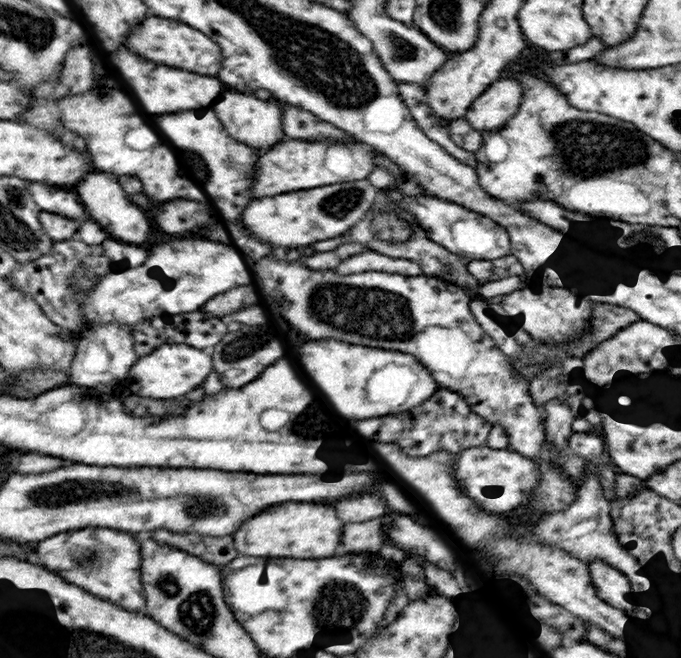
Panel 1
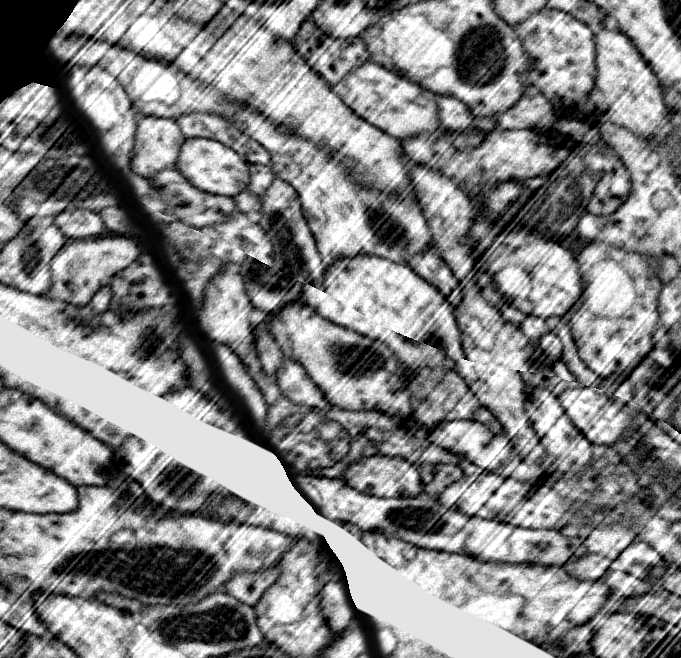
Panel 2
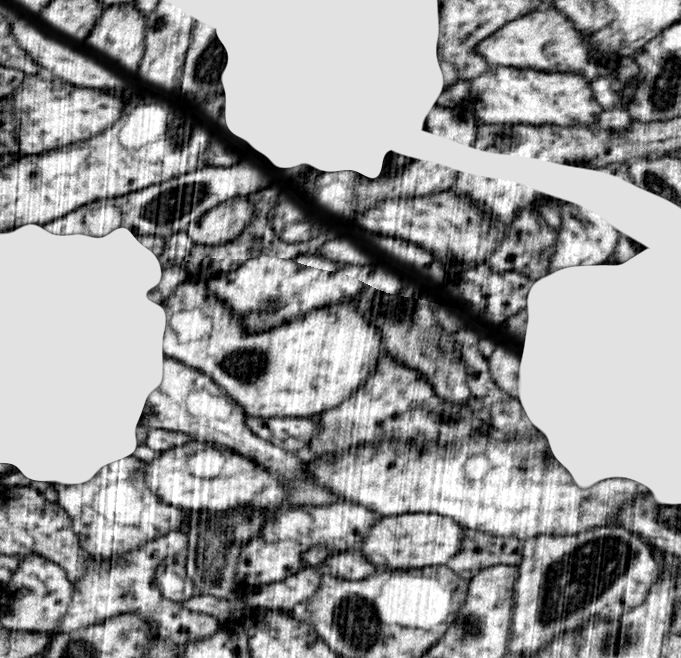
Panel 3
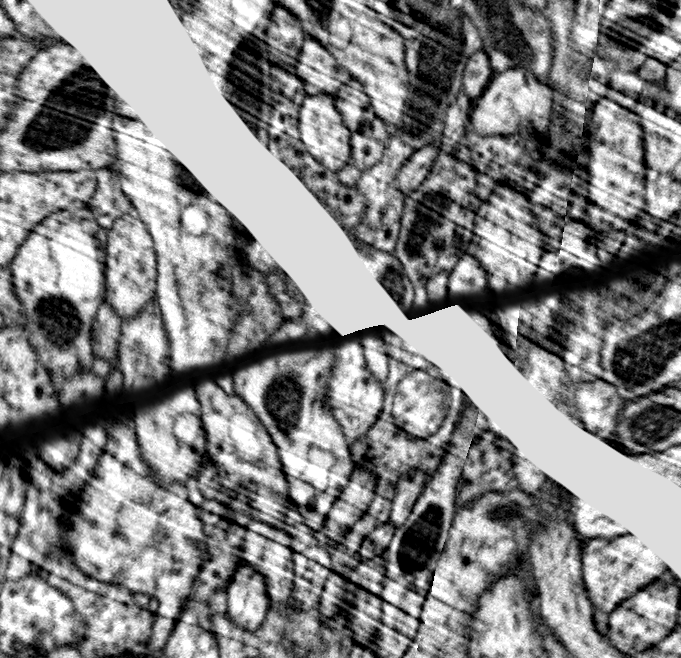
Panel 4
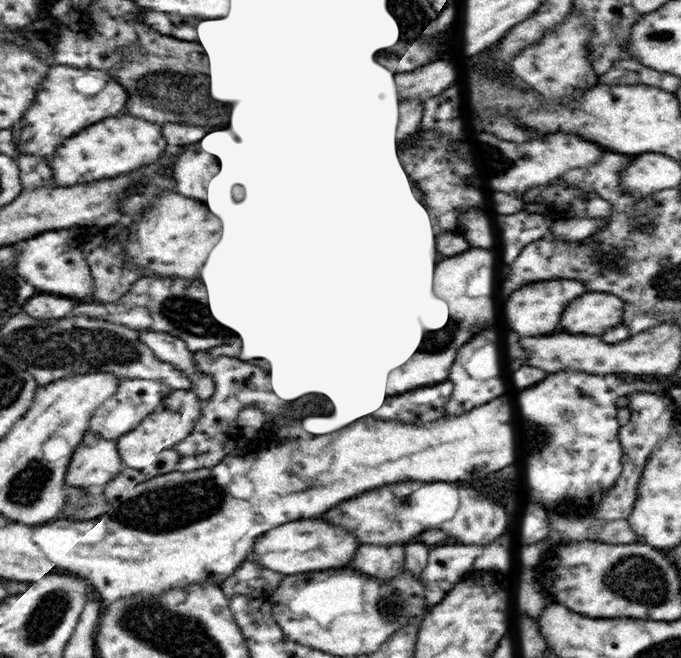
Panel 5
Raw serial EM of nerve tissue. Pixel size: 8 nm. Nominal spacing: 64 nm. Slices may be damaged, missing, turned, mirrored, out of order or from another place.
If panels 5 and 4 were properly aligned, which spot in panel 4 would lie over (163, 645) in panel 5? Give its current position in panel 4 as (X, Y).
(52, 105)

